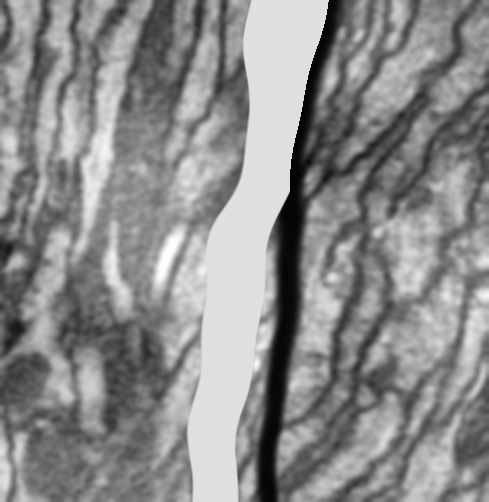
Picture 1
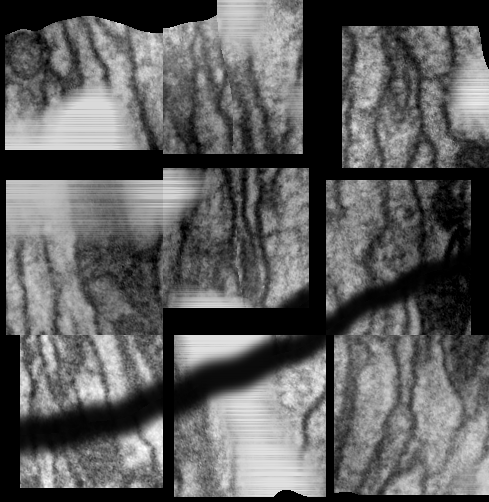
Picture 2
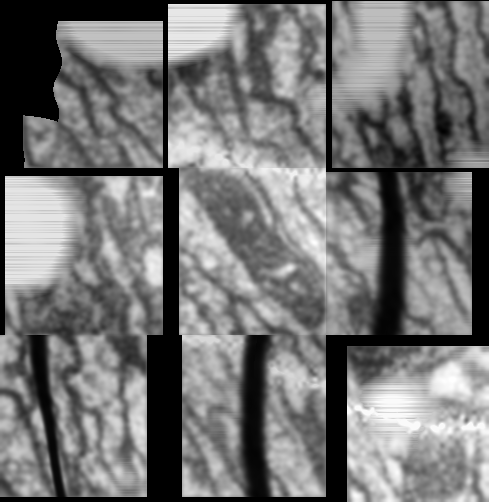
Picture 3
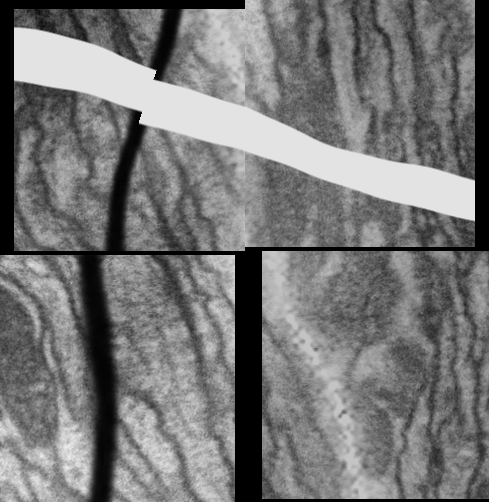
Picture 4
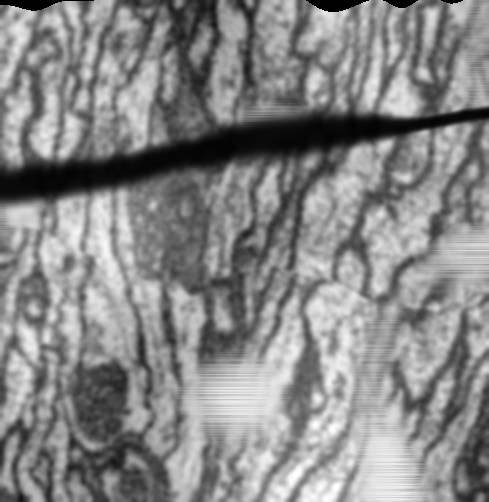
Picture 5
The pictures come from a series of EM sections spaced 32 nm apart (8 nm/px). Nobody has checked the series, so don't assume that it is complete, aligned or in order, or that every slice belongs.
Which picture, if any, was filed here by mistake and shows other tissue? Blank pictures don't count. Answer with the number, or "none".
none

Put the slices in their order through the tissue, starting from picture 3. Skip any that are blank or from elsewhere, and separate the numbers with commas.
3, 4, 1, 2, 5

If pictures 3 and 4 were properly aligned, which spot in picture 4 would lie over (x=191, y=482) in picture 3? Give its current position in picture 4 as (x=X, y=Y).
(x=81, y=447)

